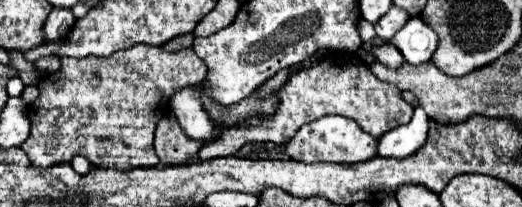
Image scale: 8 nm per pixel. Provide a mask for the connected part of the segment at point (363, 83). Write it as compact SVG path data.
M348 52L326 54L326 58L316 62L312 68L302 68L294 72L288 78L288 82L278 90L278 94L280 94L280 104L274 116L252 118L242 126L220 130L220 136L216 140L200 148L198 158L210 160L220 156L230 156L230 154L236 154L248 142L286 144L302 124L308 124L328 114L340 114L340 116L352 118L366 132L380 138L388 130L400 124L406 124L414 112L414 108L402 98L402 92L394 84L378 80L370 72L370 66L364 64L364 60L358 54L348 54Z

